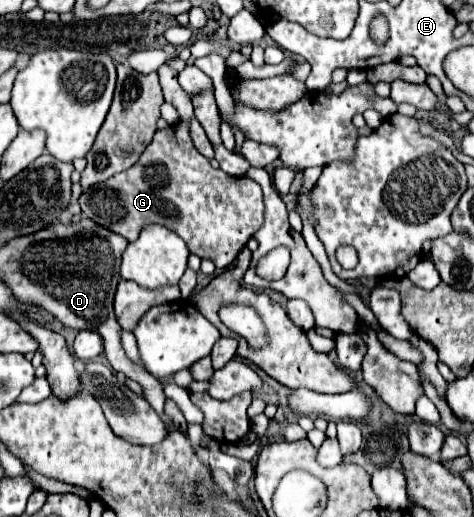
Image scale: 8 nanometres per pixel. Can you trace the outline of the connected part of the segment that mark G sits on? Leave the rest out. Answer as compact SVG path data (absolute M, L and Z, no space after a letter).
M163 64L157 72L165 100L179 112L179 124L157 130L153 142L129 170L83 190L79 198L81 210L87 218L121 234L129 242L139 238L141 228L161 224L179 234L187 242L191 254L209 258L217 268L227 268L261 226L261 188L245 176L233 178L223 170L215 170L209 160L195 150L187 126L189 118L193 118L191 96L179 86L175 70Z

